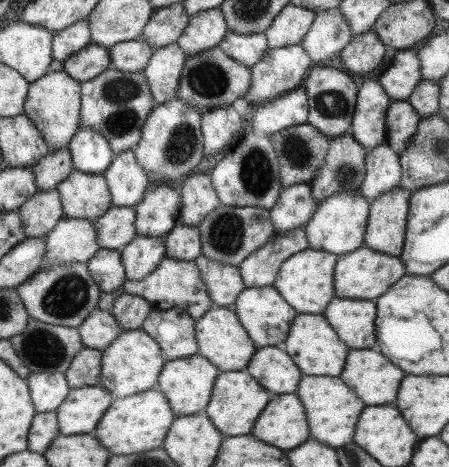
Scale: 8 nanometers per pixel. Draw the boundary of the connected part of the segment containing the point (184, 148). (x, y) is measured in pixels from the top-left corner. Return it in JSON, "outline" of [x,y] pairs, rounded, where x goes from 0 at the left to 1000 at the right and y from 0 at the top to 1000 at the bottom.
{"outline":[[[394,210],[347,225],[314,270],[314,291],[296,328],[332,388],[354,385],[359,394],[376,394],[408,373],[428,373],[454,336],[445,244]]]}

